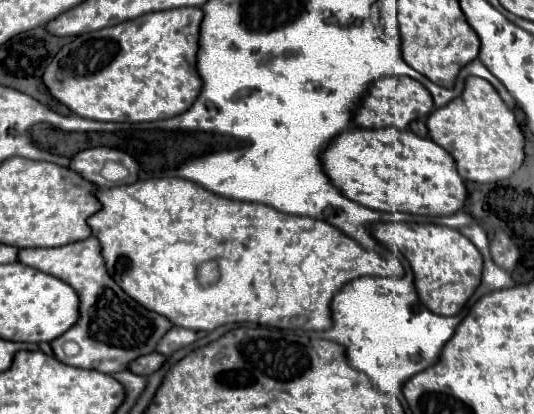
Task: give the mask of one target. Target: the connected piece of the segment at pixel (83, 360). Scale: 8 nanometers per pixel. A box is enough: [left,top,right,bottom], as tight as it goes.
[19,236,173,374]

